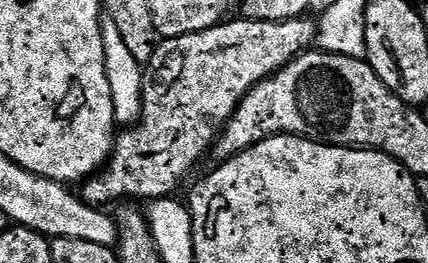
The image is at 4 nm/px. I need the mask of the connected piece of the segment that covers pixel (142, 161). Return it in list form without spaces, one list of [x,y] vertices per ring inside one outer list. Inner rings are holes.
[[[296,17],[291,21],[258,21],[256,19],[233,20],[234,19],[226,20],[224,23],[211,27],[207,31],[192,33],[187,41],[184,37],[167,37],[158,44],[155,55],[150,59],[143,73],[143,88],[141,90],[142,106],[139,124],[136,127],[126,128],[124,131],[116,134],[113,143],[113,151],[109,160],[106,161],[104,166],[98,169],[92,177],[86,177],[80,186],[79,196],[82,201],[86,201],[93,209],[101,209],[102,207],[109,207],[105,205],[111,204],[112,201],[123,200],[124,197],[138,197],[139,200],[145,201],[144,203],[152,203],[162,199],[172,198],[174,194],[176,194],[173,192],[188,179],[189,172],[204,159],[205,153],[207,157],[207,154],[212,150],[225,124],[231,120],[233,114],[236,113],[237,109],[241,106],[241,100],[243,100],[259,82],[266,81],[268,77],[272,77],[274,73],[278,73],[281,69],[286,69],[296,57],[300,57],[302,53],[312,50],[317,40],[318,22],[309,17]]]

